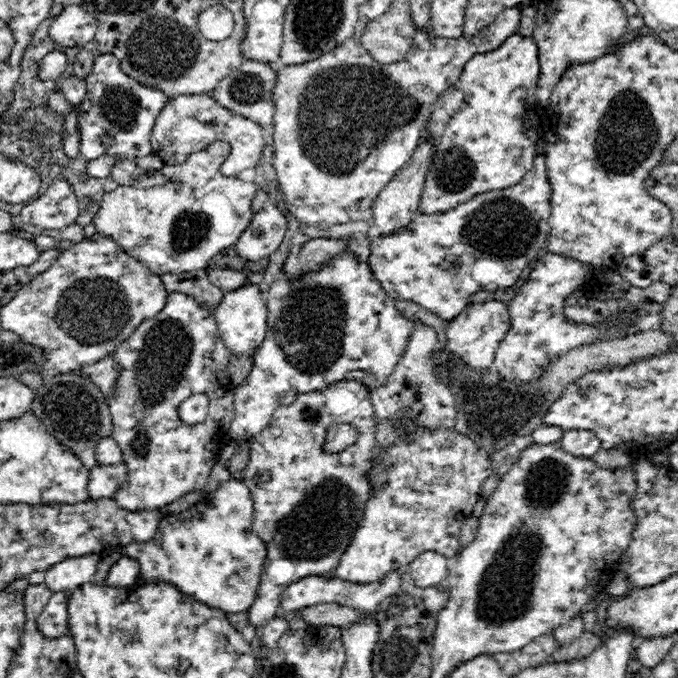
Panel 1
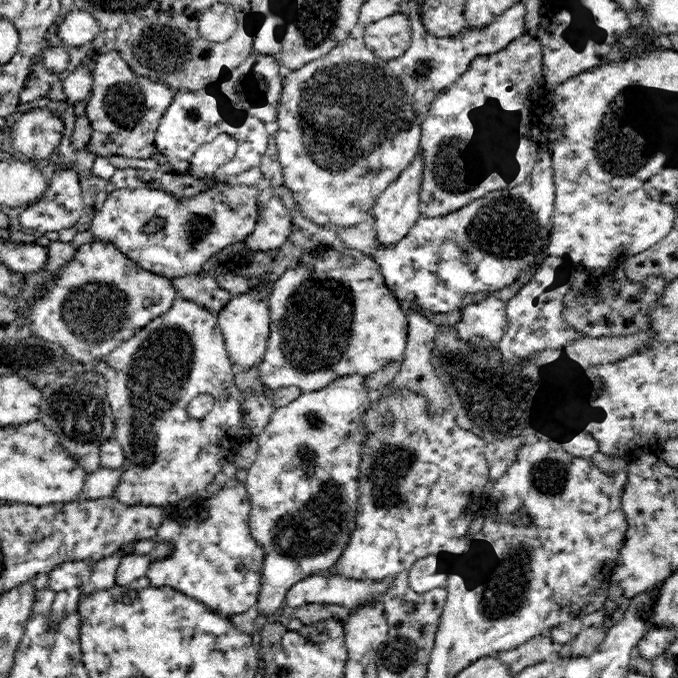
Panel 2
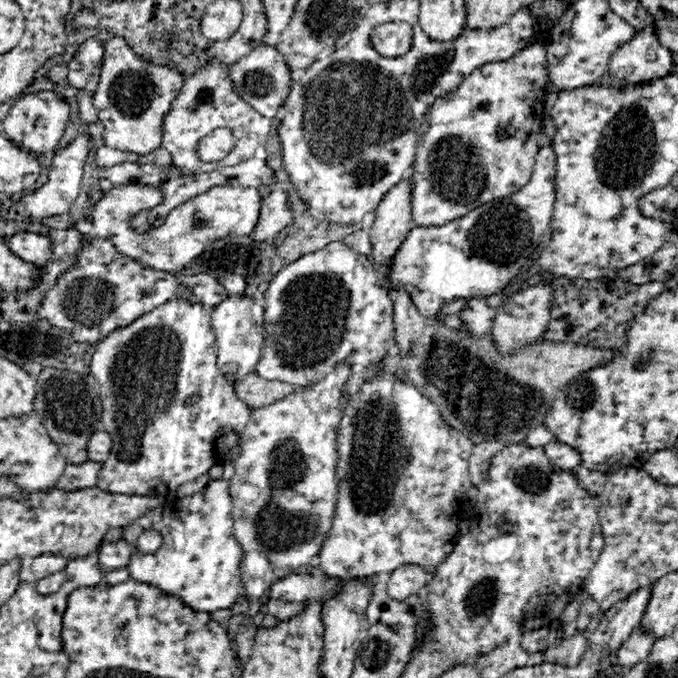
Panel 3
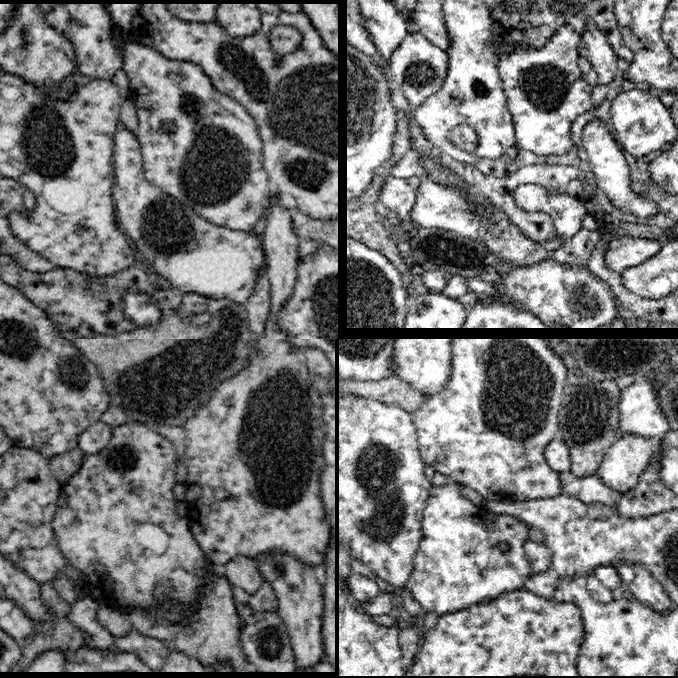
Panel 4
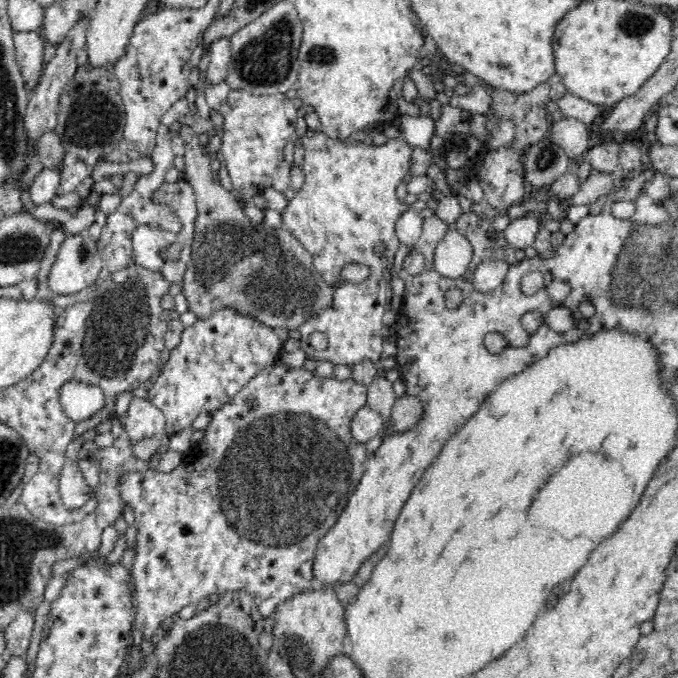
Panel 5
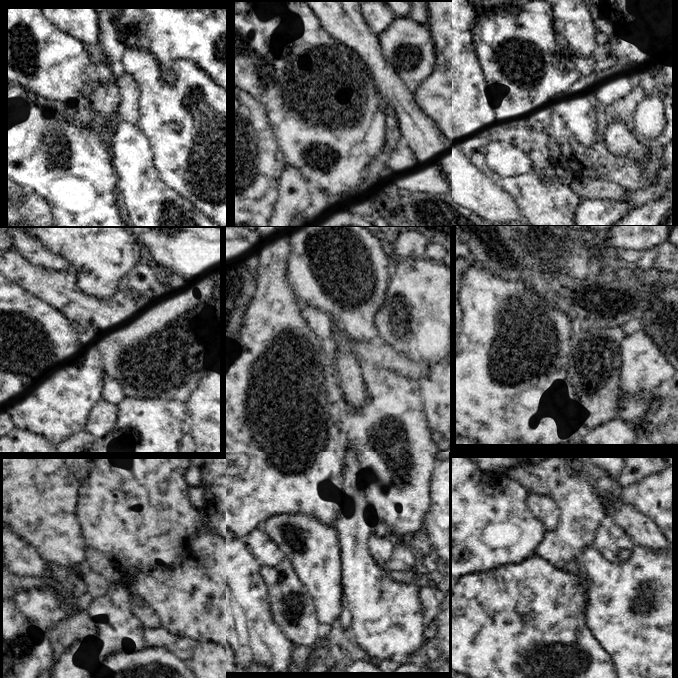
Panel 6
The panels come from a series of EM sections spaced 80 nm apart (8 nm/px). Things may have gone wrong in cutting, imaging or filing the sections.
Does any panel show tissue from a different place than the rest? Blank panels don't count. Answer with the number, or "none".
5

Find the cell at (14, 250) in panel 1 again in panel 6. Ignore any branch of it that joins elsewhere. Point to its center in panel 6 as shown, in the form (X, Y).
(593, 217)

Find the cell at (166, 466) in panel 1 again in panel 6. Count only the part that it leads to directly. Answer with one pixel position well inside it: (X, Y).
(498, 384)

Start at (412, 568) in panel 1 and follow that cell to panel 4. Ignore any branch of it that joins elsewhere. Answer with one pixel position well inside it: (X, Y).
(242, 572)

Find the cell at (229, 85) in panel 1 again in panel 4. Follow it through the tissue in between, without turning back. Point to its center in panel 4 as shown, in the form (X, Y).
(420, 68)

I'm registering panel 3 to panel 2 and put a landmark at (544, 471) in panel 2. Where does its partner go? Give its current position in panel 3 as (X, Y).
(527, 480)

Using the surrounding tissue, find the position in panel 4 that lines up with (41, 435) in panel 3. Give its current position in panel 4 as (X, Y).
(619, 445)

